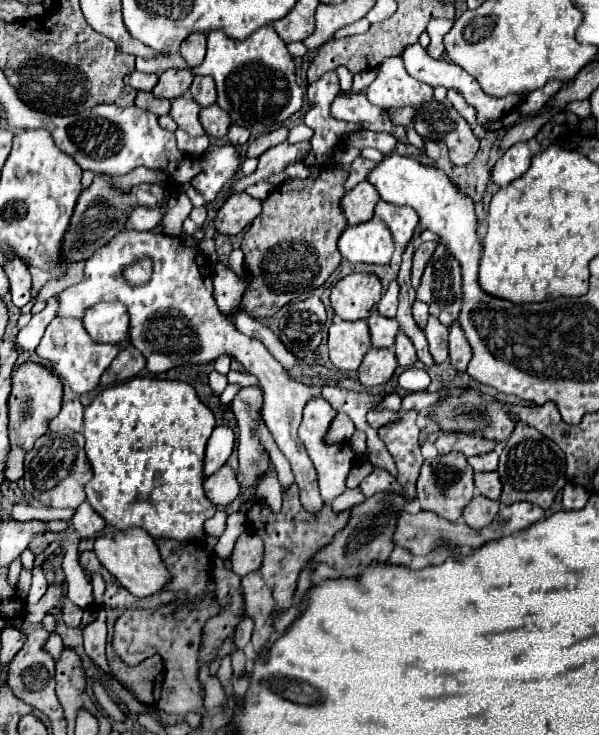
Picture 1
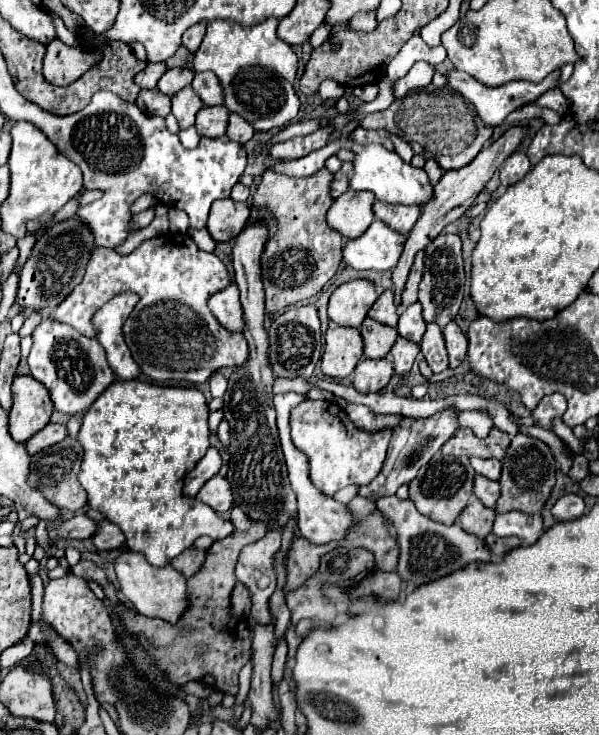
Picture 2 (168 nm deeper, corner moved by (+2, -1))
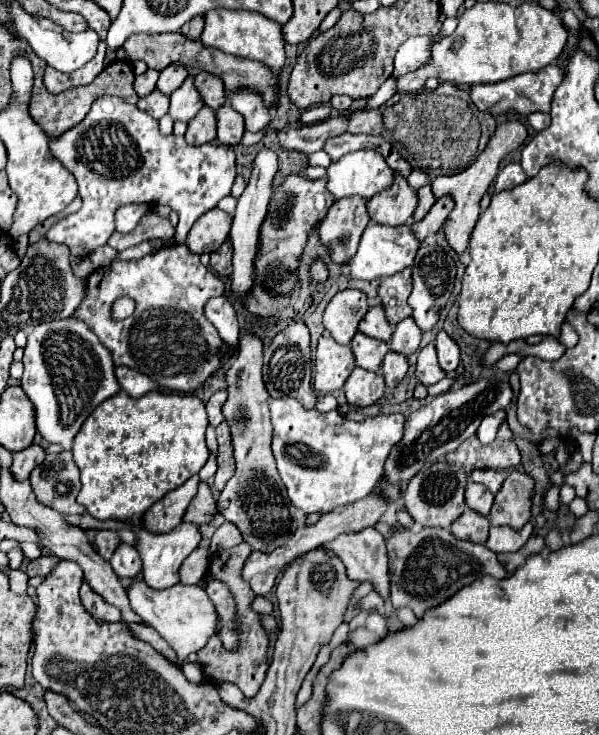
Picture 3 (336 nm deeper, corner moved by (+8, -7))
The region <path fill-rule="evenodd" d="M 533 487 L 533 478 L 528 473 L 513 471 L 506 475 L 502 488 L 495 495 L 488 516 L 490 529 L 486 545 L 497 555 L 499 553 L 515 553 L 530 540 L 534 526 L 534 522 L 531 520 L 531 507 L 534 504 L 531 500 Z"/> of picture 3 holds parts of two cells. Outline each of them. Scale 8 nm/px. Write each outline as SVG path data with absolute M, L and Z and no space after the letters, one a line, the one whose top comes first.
M528 473L507 474L488 516L490 527L509 526L512 530L521 530L531 520L533 487L533 478Z
M527 521L521 530L512 530L509 526L490 527L486 545L497 553L515 553L530 540L534 522Z

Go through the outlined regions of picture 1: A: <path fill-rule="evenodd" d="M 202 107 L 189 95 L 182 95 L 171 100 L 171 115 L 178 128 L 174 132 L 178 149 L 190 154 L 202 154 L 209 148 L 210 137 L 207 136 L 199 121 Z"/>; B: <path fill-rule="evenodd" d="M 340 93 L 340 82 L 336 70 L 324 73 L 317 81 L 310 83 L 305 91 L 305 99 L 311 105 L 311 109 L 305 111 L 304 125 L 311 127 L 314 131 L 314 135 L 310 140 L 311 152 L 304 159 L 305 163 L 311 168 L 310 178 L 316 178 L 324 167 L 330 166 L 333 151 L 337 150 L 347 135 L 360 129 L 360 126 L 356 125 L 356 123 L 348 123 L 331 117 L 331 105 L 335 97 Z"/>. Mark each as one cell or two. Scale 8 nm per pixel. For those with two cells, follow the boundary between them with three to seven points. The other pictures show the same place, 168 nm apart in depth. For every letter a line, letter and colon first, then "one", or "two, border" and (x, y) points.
A: two, border (177, 128), (181, 128), (191, 136), (205, 134)
B: one

